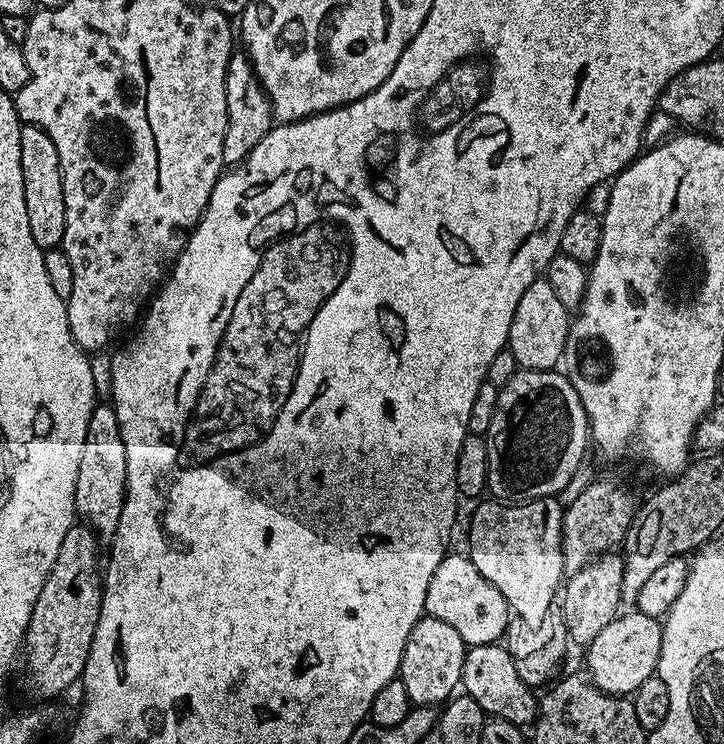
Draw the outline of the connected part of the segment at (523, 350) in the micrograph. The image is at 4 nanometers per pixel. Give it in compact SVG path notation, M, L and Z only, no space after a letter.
M548 279L535 280L530 286L526 286L526 294L522 294L518 301L518 310L514 310L508 331L507 351L514 354L521 369L533 368L539 372L555 369L563 361L569 327L570 310L562 306L562 301L554 295Z

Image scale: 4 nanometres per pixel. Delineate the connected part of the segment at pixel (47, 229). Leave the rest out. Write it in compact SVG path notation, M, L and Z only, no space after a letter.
M24 124L20 130L22 150L22 182L26 194L26 215L30 221L30 235L45 250L61 247L66 230L66 202L62 190L62 174L58 146L50 142L50 134L33 124Z

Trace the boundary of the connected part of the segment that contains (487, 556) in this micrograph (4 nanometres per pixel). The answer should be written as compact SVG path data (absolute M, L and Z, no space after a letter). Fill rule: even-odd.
M543 496L541 499L523 501L512 504L503 504L496 500L489 500L490 502L482 503L474 512L470 526L468 528L468 548L466 548L467 555L470 556L474 566L477 567L478 572L492 585L496 586L498 592L506 598L506 602L517 619L520 619L527 628L537 627L542 622L542 618L549 615L551 611L550 604L555 603L557 599L561 584L564 580L564 563L562 562L561 554L561 523L564 521L564 507L559 504L557 497Z

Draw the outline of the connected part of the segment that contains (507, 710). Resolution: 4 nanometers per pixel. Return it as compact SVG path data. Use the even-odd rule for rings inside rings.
M503 643L474 644L464 653L460 683L463 691L489 717L497 720L508 720L521 726L531 725L538 711L538 696L528 687L522 678L518 678L518 670L514 670L514 658L510 658L507 647Z

